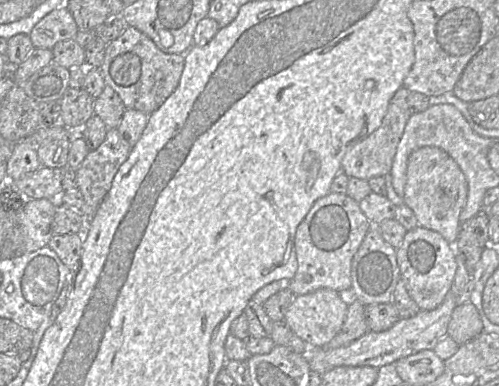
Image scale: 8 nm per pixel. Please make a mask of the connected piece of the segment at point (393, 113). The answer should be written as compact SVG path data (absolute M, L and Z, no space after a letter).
M400 87L394 93L389 101L386 114L380 126L344 154L341 160L341 172L344 172L349 178L356 177L366 181L372 177L390 174L397 145L402 137L408 118L411 115L407 105L409 92L405 87Z

